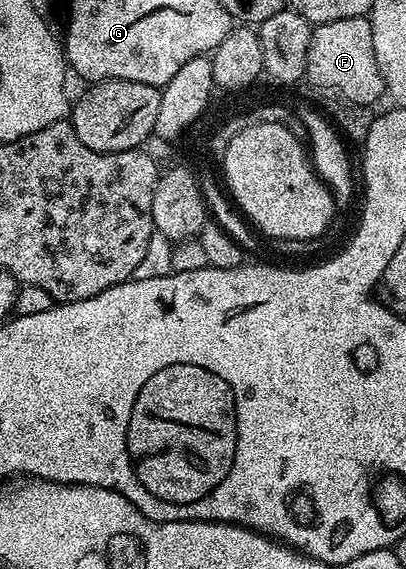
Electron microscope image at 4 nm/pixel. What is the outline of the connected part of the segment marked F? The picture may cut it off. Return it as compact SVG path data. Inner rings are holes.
M371 18L343 19L313 26L306 79L316 87L337 91L336 95L349 103L376 105L386 88L378 69L378 57L374 57Z

